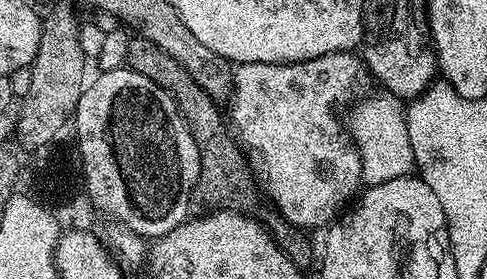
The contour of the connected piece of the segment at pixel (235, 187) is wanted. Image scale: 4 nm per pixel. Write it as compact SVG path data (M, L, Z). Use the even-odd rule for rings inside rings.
M130 35L127 46L127 66L132 72L143 74L143 78L151 78L151 82L155 82L155 86L159 86L171 94L171 98L177 103L177 109L183 122L191 130L191 138L195 138L195 146L199 150L199 178L195 182L193 193L189 199L189 216L205 216L209 212L222 210L253 210L249 208L253 208L257 204L257 196L253 193L255 176L251 171L250 161L242 152L232 131L227 127L227 120L222 109L221 112L217 109L220 108L218 101L209 96L207 90L203 90L203 86L199 86L199 82L195 82L195 78L191 78L191 74L187 74L187 70L183 70L183 66L179 66L179 62L175 62L175 58L171 58L171 54L167 54L167 50L163 50L146 36Z

